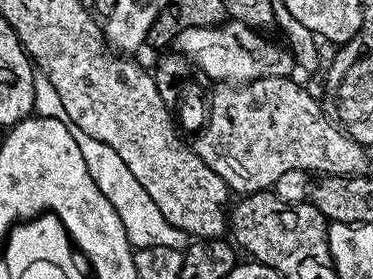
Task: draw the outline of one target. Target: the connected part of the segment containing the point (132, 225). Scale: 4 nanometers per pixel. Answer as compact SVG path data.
M69 123L69 132L75 145L79 145L79 153L83 153L83 161L87 161L87 173L91 173L91 181L95 181L95 185L99 185L99 193L103 193L103 197L107 197L107 201L111 201L115 213L119 213L119 221L123 221L123 229L134 248L167 245L167 249L184 251L189 246L190 236L175 229L175 225L171 225L171 221L167 221L167 217L163 217L159 205L155 205L155 201L151 201L147 189L143 189L143 185L139 185L139 181L132 175L131 169L127 169L123 157L119 157L119 153L115 153L115 149L111 149L111 145L103 145L103 141L95 141L95 137L87 137L87 133L83 133L83 129L79 129L79 125L74 123Z

